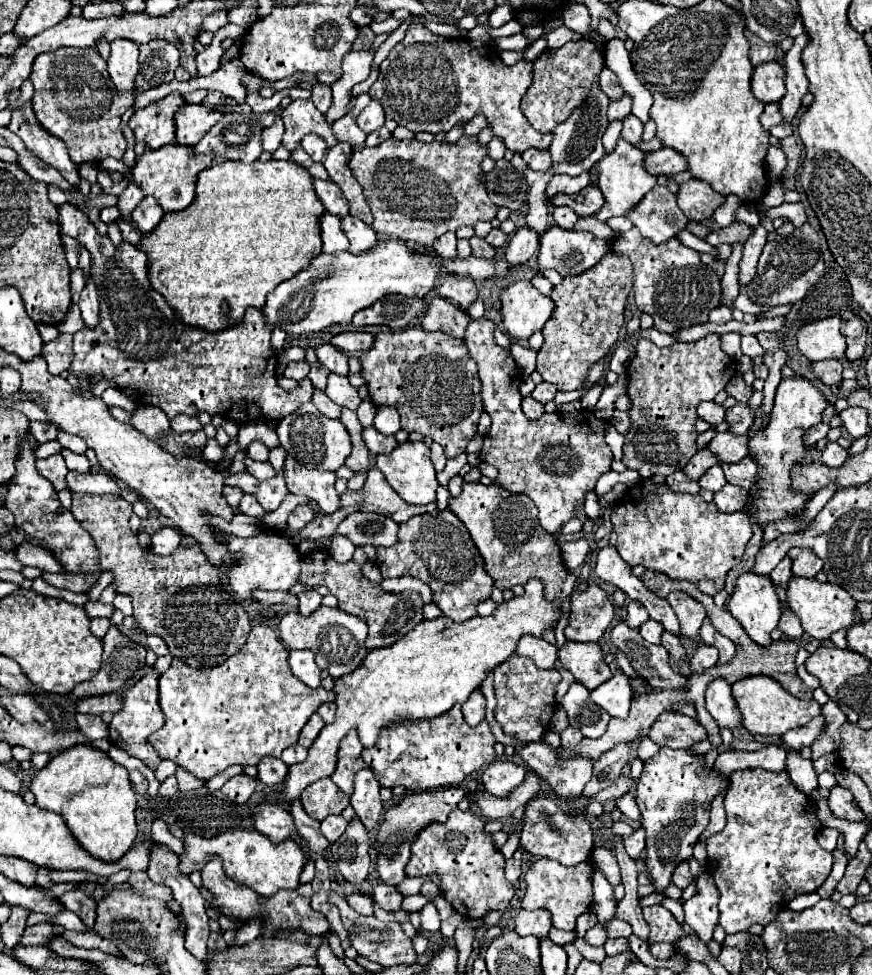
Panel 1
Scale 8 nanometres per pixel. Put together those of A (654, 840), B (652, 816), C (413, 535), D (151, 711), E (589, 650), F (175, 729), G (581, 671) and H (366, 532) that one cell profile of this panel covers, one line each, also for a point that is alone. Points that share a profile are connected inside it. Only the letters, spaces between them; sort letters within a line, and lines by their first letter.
A B
C
D
E G
F
H

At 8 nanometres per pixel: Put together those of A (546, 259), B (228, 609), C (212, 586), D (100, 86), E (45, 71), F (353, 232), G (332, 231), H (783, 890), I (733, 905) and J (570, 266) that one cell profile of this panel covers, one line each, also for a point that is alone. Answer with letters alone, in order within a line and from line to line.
A J
B C
D E
F
G
H I

